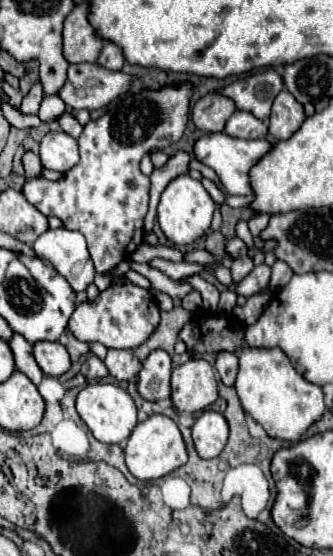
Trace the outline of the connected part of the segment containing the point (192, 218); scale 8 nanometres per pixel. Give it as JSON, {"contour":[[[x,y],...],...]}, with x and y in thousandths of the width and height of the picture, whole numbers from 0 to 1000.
{"contour":[[[562,313],[562,317],[526,320],[495,338],[495,345],[483,349],[483,363],[477,363],[477,374],[471,374],[471,396],[477,396],[483,414],[495,417],[495,424],[520,439],[562,442],[562,439],[580,439],[592,428],[604,428],[628,417],[640,381],[646,381],[646,363],[628,353],[628,345],[610,338],[610,331],[598,324],[580,324]]]}

